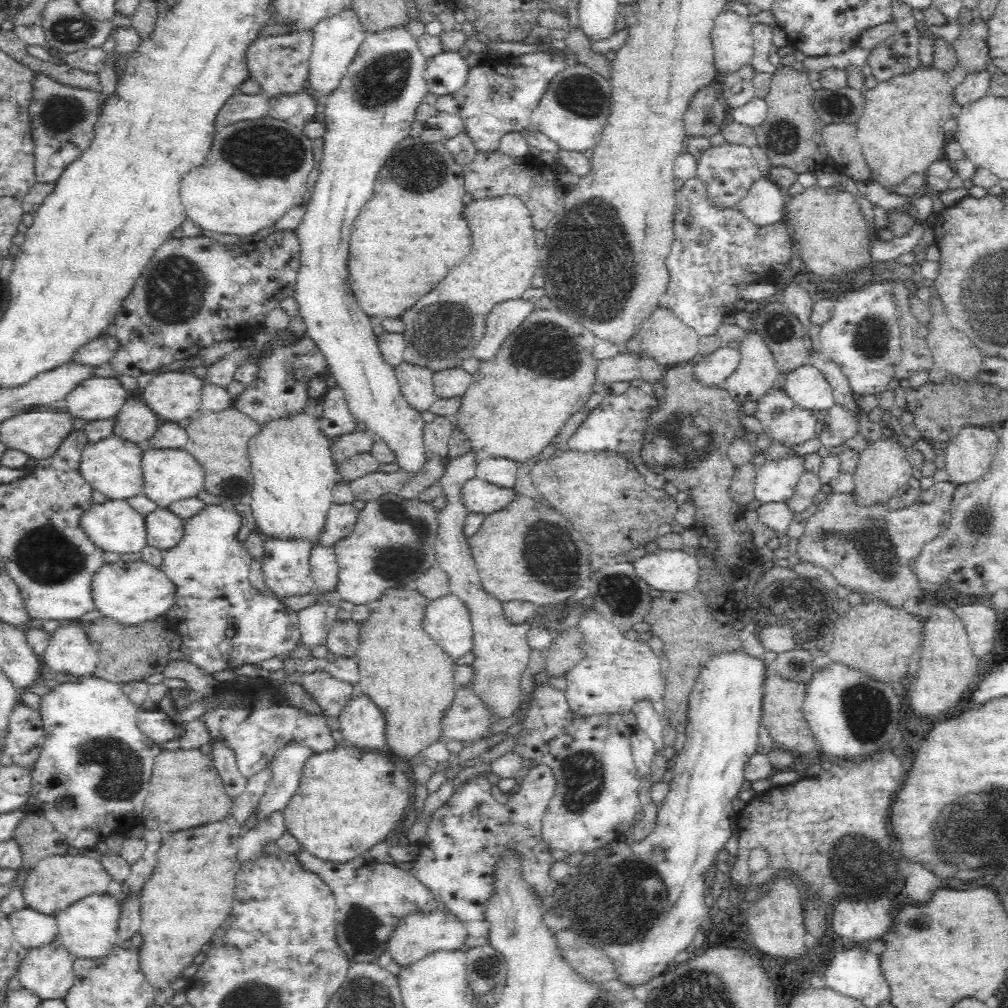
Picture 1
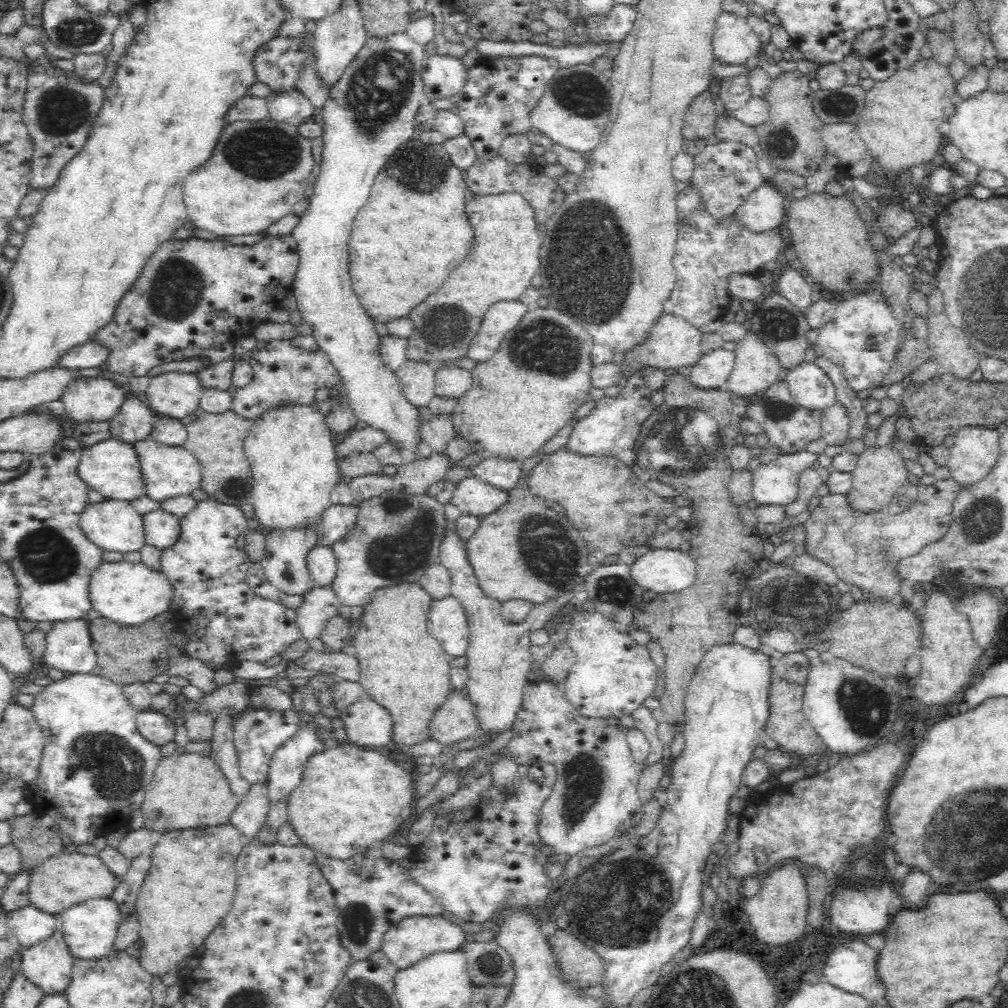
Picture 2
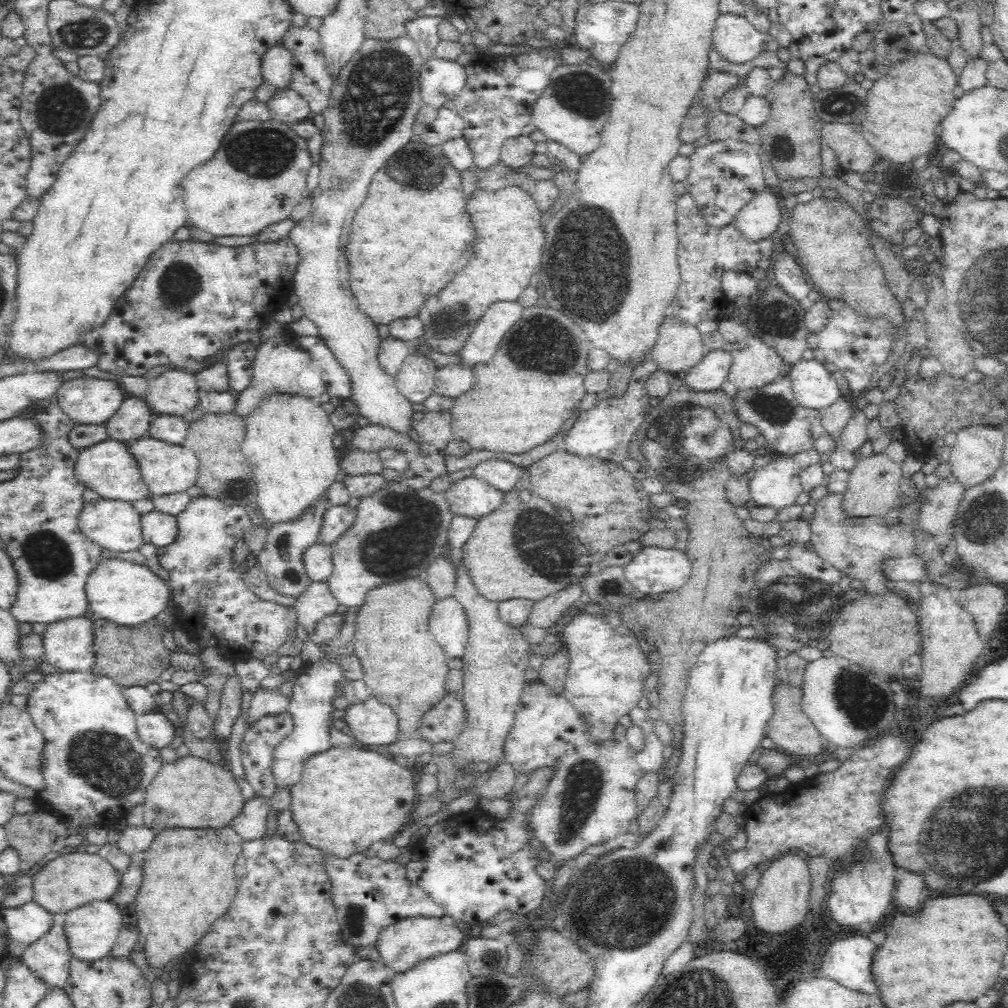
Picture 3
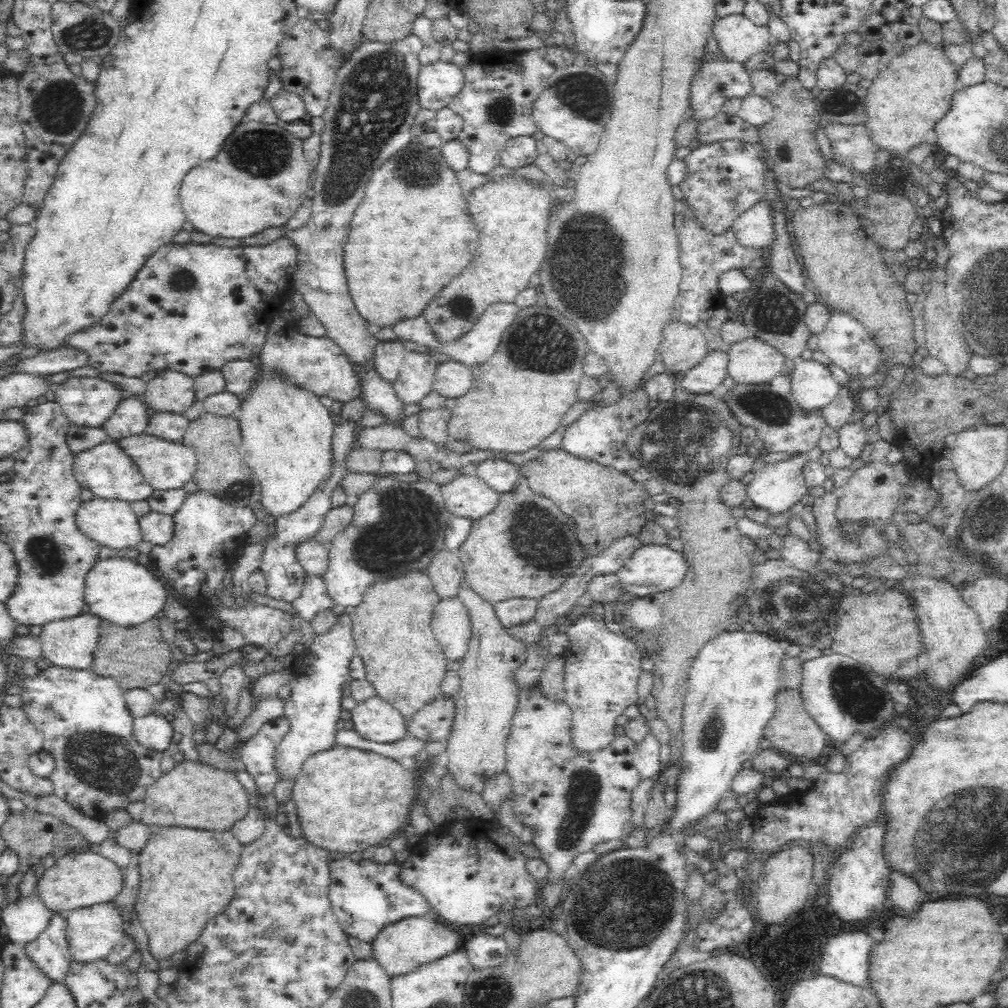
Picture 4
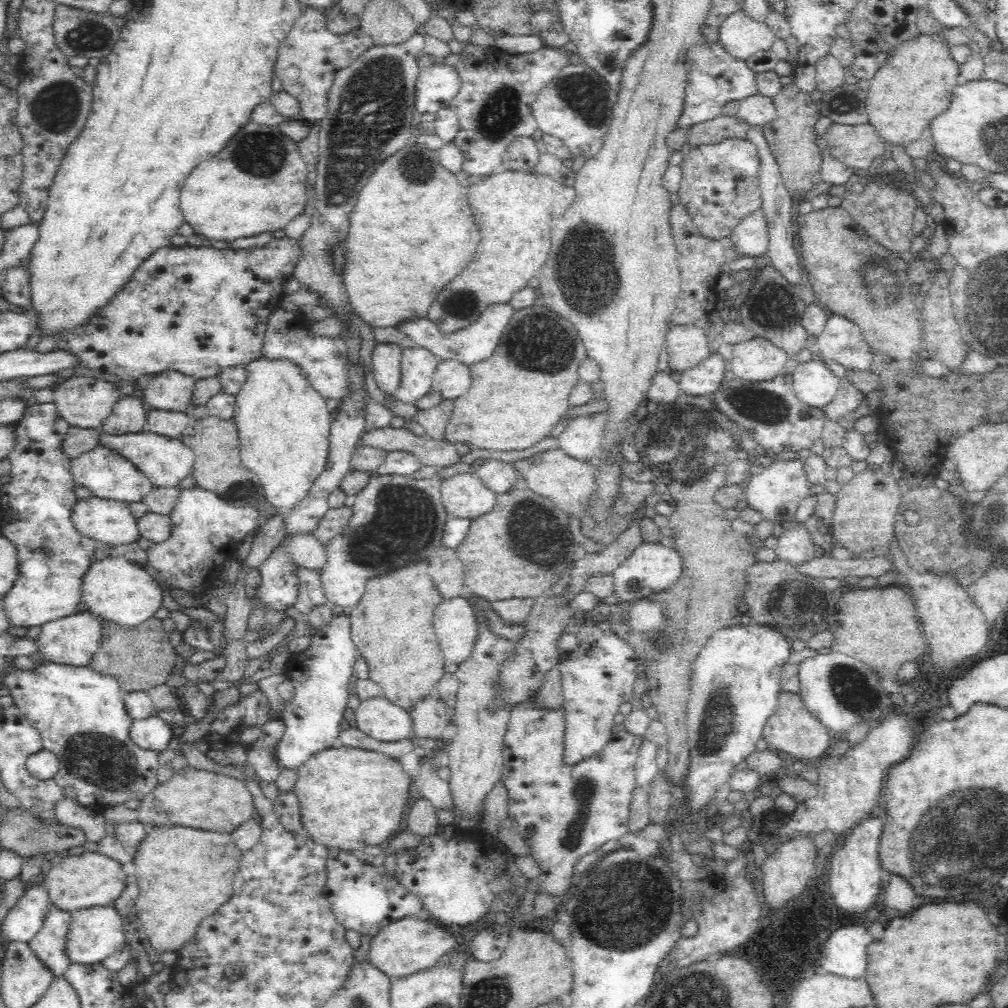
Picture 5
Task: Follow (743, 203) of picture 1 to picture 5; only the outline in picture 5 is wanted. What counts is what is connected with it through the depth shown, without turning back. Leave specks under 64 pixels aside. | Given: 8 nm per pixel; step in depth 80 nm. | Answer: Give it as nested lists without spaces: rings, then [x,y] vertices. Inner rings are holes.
[[[754,210],[734,230],[730,237],[739,256],[758,258],[769,252],[769,232],[763,210]]]

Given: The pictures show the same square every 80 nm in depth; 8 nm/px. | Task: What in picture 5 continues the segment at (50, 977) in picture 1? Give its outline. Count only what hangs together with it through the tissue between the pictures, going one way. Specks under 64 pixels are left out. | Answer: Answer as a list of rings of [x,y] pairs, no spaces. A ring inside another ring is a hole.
[[[48,903],[43,912],[42,926],[29,942],[30,948],[52,969],[54,976],[64,975],[72,964],[67,957],[67,934],[72,924],[72,912]]]

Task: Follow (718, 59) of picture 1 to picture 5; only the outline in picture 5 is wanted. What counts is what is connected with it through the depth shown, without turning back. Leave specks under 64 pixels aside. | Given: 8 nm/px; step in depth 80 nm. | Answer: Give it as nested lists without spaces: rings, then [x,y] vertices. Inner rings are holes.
[[[740,6],[722,22],[718,39],[726,51],[746,60],[758,50],[769,50],[776,39],[766,21],[758,21]]]

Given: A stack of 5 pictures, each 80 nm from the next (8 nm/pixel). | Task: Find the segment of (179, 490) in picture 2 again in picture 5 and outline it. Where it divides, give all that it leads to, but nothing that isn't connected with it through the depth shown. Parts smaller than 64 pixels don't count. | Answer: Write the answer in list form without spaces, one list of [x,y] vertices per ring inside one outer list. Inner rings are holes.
[[[100,429],[94,431],[97,446],[103,446],[127,458],[150,479],[154,487],[177,487],[192,472],[195,454],[179,437],[170,438],[144,430],[126,434],[106,434]]]

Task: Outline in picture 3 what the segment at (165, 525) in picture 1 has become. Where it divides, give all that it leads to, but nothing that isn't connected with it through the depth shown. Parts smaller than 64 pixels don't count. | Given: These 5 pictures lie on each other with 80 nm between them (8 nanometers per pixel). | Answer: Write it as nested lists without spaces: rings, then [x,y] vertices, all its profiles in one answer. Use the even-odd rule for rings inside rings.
[[[151,510],[140,515],[143,542],[154,544],[156,547],[170,544],[177,535],[178,527],[175,516]]]

